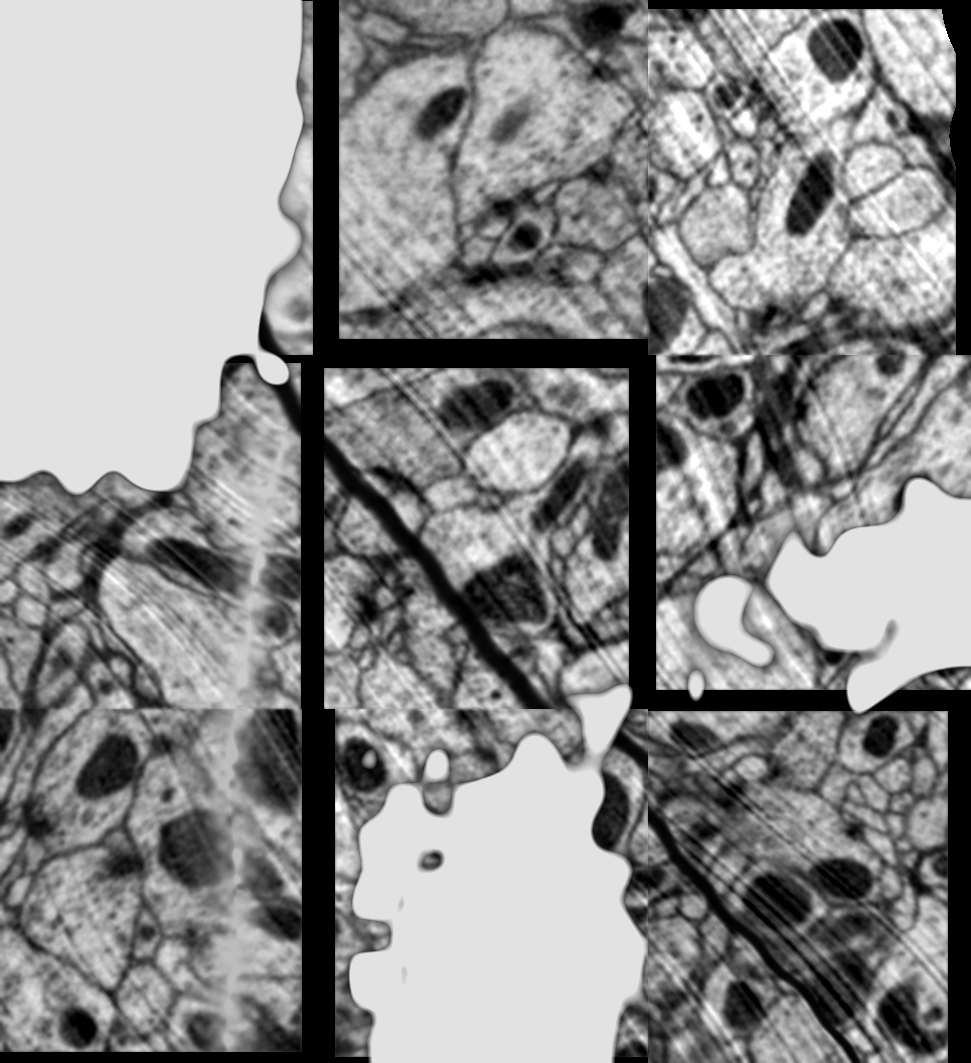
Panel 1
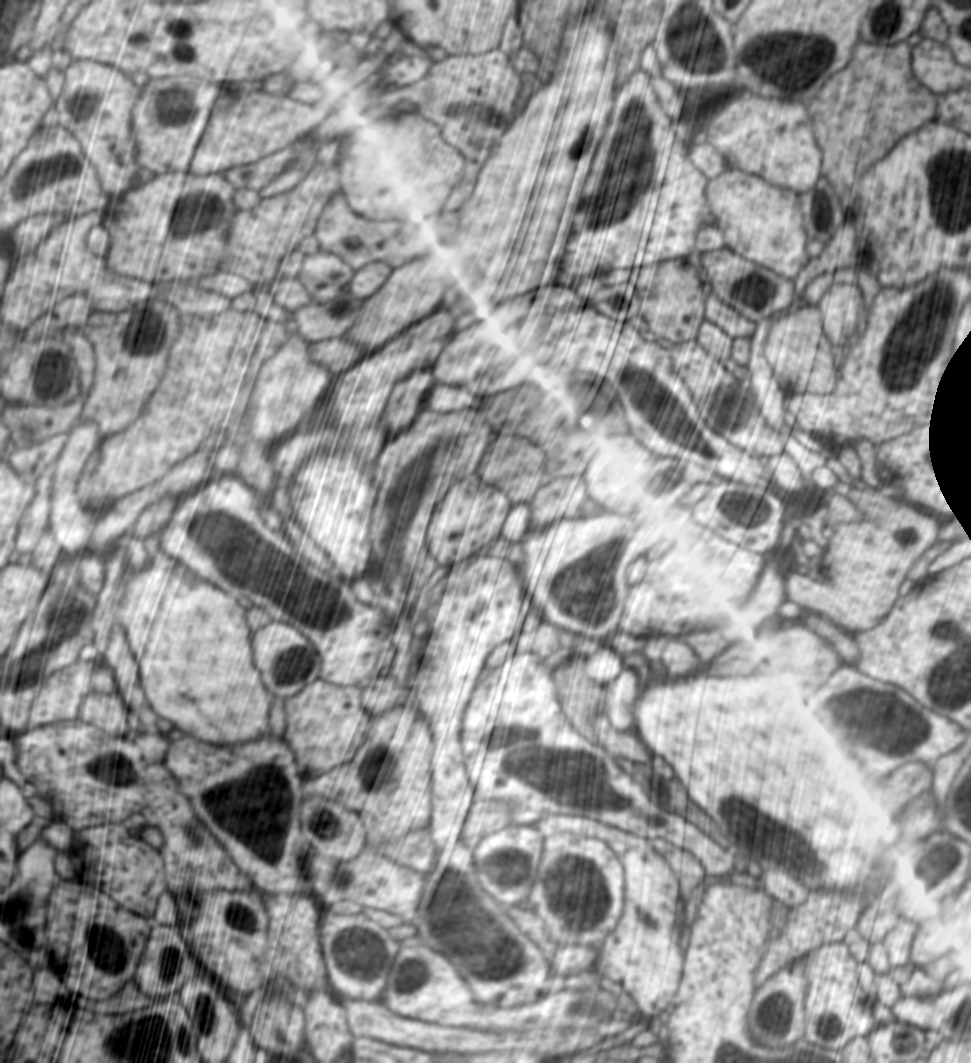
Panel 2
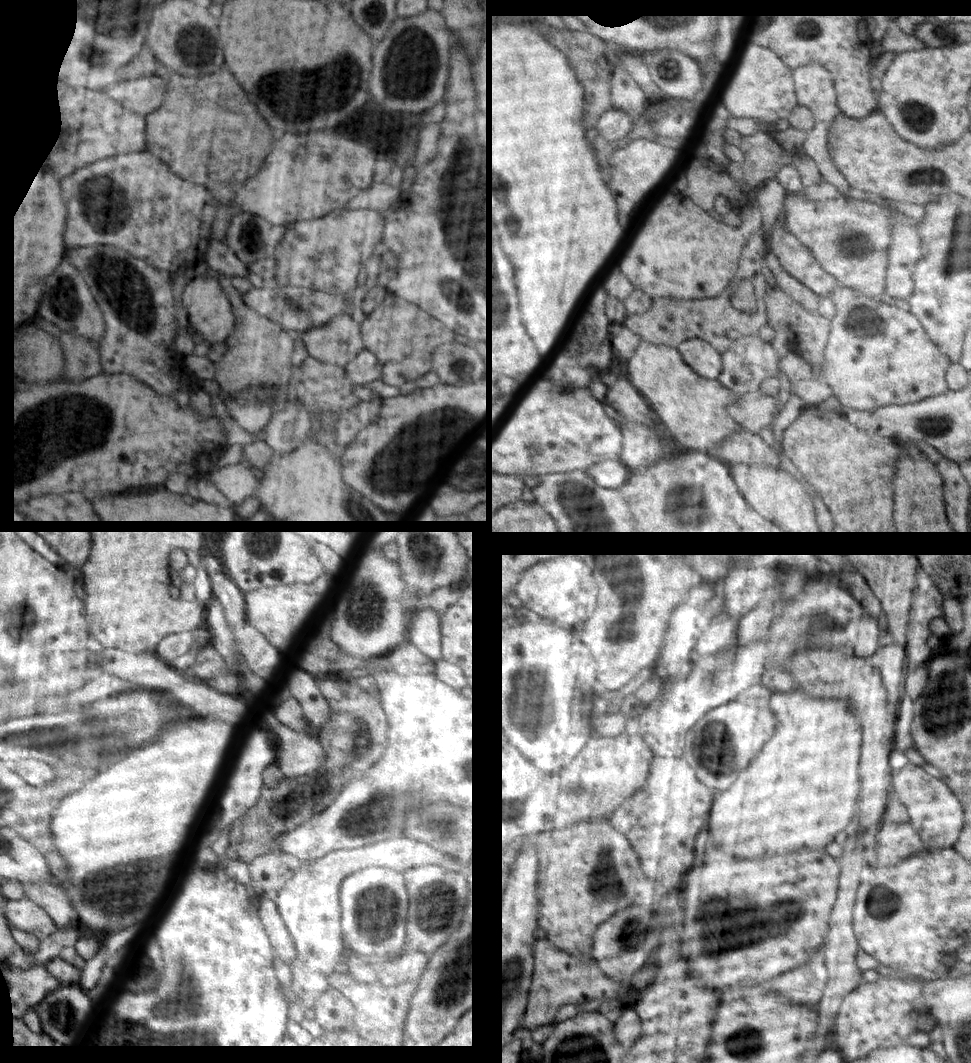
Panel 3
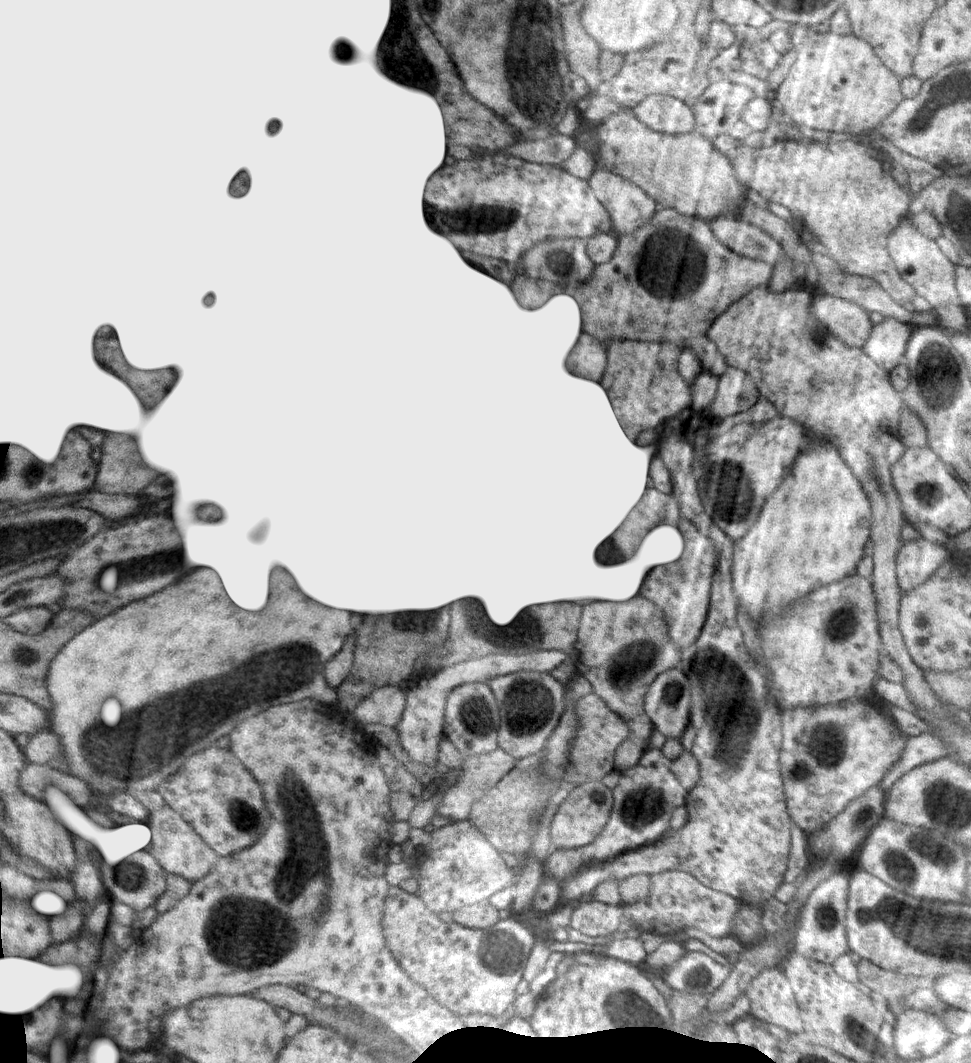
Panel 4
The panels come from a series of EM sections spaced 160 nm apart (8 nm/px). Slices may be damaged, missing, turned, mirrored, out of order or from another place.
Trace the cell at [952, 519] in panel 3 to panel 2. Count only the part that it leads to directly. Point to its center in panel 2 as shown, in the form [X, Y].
[85, 353]

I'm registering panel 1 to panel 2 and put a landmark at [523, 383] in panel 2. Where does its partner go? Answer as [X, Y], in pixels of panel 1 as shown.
[362, 403]

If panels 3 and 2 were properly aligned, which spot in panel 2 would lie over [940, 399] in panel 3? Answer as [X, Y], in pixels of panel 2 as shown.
[114, 264]

